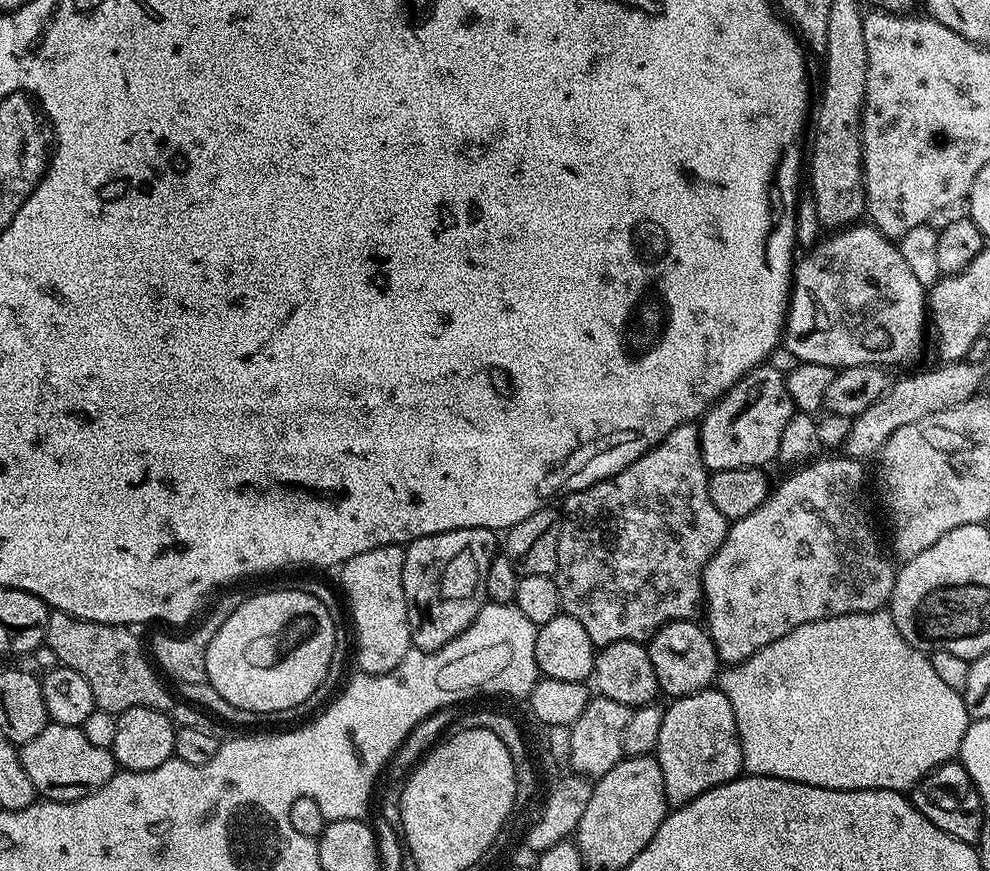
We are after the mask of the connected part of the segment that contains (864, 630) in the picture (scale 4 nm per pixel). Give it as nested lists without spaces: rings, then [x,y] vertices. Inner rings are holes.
[[[888,610],[855,612],[834,618],[822,618],[818,622],[806,622],[806,626],[798,626],[790,630],[790,634],[782,634],[778,642],[770,642],[770,646],[762,646],[758,654],[746,658],[742,663],[725,667],[719,677],[718,687],[726,694],[726,698],[730,698],[730,706],[734,706],[734,718],[740,735],[744,767],[751,775],[773,776],[830,790],[849,792],[867,788],[889,788],[895,792],[907,793],[915,788],[916,783],[932,769],[940,764],[955,761],[959,757],[962,738],[970,723],[963,695],[957,689],[946,686],[946,682],[942,682],[942,678],[938,678],[938,674],[934,671],[931,659],[921,649],[906,642],[906,638],[902,638],[891,611]]]

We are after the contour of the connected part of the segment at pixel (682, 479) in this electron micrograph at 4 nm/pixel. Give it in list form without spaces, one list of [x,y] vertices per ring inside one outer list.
[[[695,423],[683,424],[670,430],[670,434],[666,434],[666,438],[662,438],[662,442],[658,442],[658,446],[654,446],[649,452],[642,454],[634,462],[630,462],[630,466],[623,468],[617,476],[600,480],[597,484],[591,484],[588,488],[563,497],[564,508],[562,507],[560,537],[558,538],[558,566],[555,575],[560,610],[563,615],[578,618],[578,622],[582,622],[586,634],[590,634],[590,642],[596,645],[597,649],[619,640],[647,642],[668,621],[690,620],[697,615],[696,611],[701,611],[704,595],[704,568],[710,562],[712,555],[722,546],[730,527],[729,521],[725,520],[722,514],[718,514],[718,506],[714,506],[714,502],[710,502],[709,475],[700,449],[699,427]]]

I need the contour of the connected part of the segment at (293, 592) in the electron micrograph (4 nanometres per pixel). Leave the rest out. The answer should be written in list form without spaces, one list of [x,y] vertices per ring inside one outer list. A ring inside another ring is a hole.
[[[280,588],[277,592],[260,592],[257,596],[245,595],[242,606],[238,606],[238,610],[234,610],[234,614],[230,614],[230,618],[226,618],[222,626],[218,626],[218,634],[210,638],[210,646],[206,650],[207,682],[214,686],[214,690],[218,690],[218,694],[222,694],[222,698],[226,698],[226,702],[230,702],[230,706],[238,706],[242,710],[251,712],[263,713],[264,708],[296,708],[299,704],[306,703],[323,686],[324,679],[327,678],[331,668],[332,616],[324,612],[324,604],[318,597],[311,596],[308,592],[299,592],[296,588]]]

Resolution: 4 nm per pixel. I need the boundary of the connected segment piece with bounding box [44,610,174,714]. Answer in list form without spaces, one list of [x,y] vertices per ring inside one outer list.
[[[52,610],[44,627],[44,644],[60,659],[57,661],[63,667],[86,678],[99,711],[119,714],[131,708],[153,708],[168,712],[174,699],[173,693],[168,693],[167,683],[160,684],[161,677],[145,645],[143,648],[132,632],[135,631],[123,624],[90,622]]]

